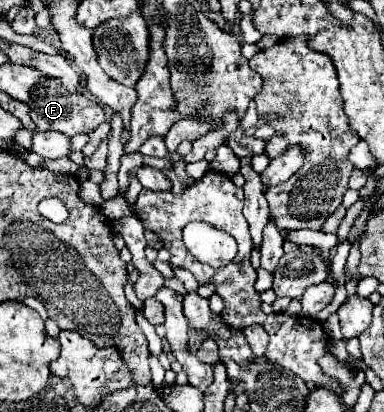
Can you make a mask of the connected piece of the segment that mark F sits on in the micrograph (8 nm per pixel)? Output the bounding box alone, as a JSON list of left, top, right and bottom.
[28,77,104,137]

